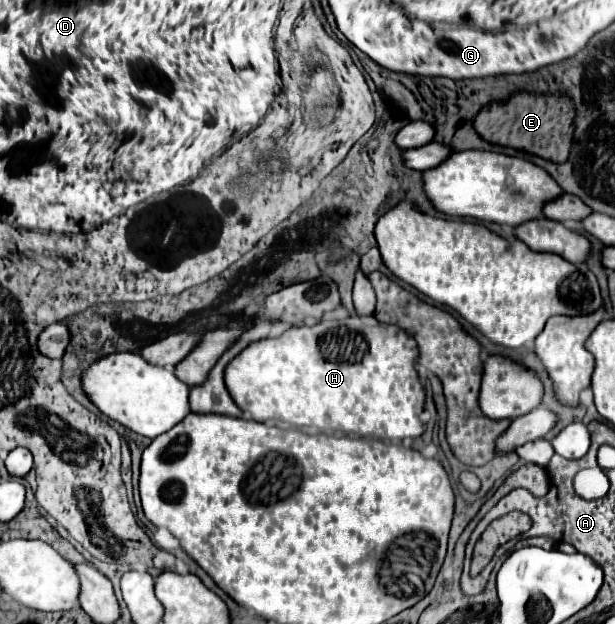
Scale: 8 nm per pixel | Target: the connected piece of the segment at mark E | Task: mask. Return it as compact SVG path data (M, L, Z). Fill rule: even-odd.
M517 93L507 103L491 103L475 117L477 133L501 147L511 147L517 151L525 151L537 155L541 159L549 159L555 163L563 163L569 155L571 135L573 135L573 109L565 97L541 97L531 93Z

